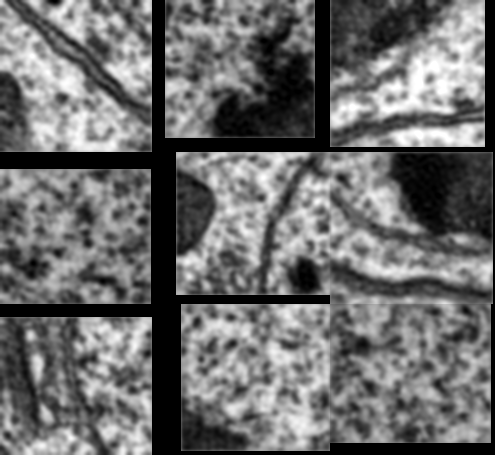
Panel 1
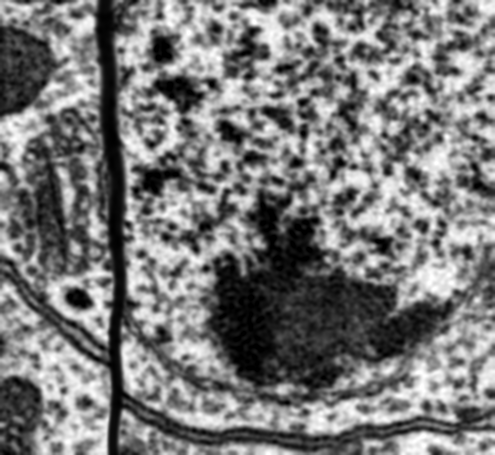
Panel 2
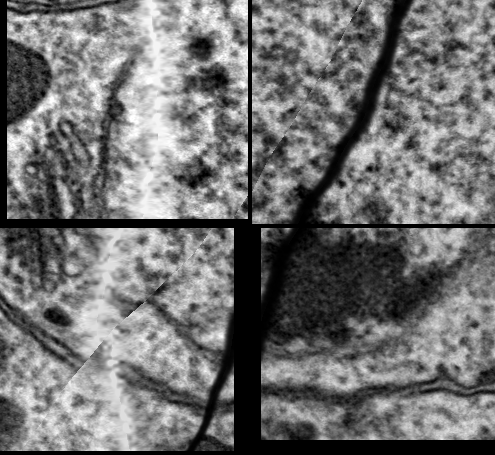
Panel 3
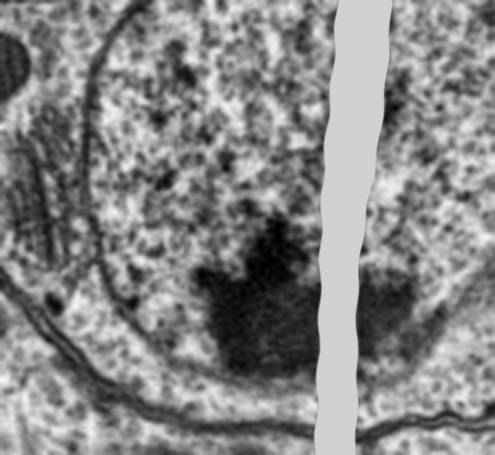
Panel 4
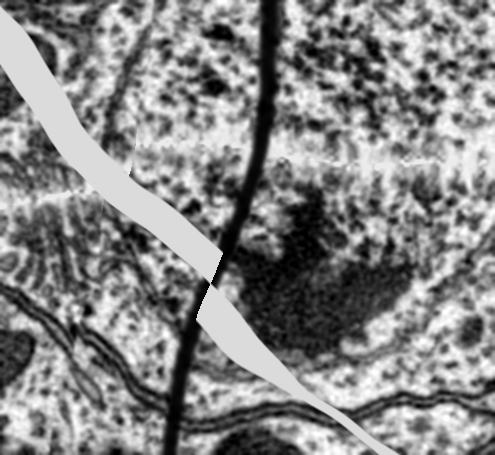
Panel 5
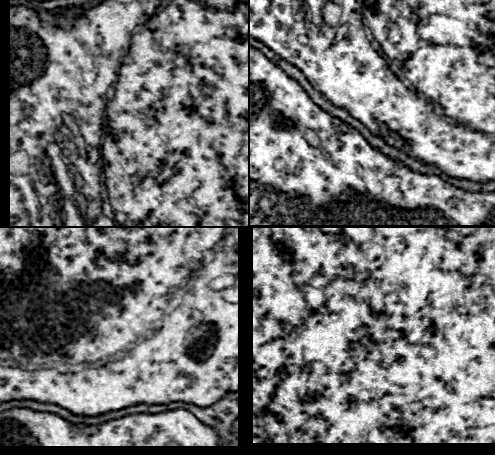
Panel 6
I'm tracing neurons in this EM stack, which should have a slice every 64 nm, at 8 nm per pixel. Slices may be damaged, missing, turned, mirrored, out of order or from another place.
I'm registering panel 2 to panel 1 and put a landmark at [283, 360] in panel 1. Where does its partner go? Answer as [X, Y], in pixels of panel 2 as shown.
[423, 213]

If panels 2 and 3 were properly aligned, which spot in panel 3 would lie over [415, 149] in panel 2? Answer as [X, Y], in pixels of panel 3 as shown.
[415, 120]

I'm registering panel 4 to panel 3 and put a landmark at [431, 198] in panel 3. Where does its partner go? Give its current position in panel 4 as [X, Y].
[455, 227]

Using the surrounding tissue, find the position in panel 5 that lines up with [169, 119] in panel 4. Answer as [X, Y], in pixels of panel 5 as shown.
[221, 93]

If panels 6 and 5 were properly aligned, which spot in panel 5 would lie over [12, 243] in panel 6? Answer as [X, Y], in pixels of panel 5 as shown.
[278, 227]

